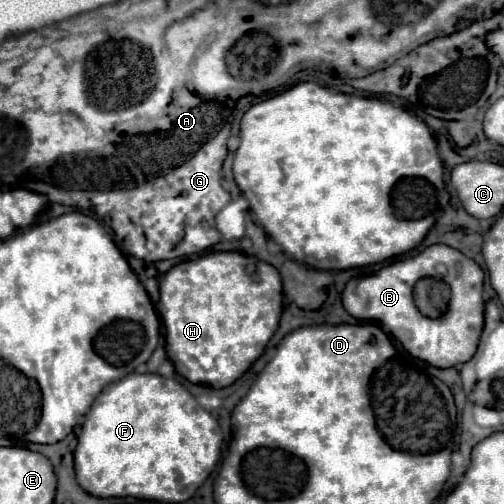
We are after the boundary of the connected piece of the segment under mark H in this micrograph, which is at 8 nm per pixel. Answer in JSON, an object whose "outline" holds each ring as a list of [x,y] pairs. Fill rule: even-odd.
{"outline":[[[208,252],[198,260],[184,260],[170,268],[160,282],[157,311],[166,331],[166,352],[176,372],[194,384],[230,386],[258,360],[278,328],[282,308],[276,308],[276,268],[242,252]]]}

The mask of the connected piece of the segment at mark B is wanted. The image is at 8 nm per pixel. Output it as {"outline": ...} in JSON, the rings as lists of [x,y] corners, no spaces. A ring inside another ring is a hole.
{"outline":[[[434,244],[416,256],[398,260],[373,274],[351,279],[342,292],[342,302],[348,314],[352,314],[356,320],[380,322],[410,356],[436,368],[452,368],[468,362],[476,352],[484,326],[482,282],[484,272],[474,260],[456,248]],[[423,277],[436,277],[450,285],[452,293],[448,310],[438,320],[422,316],[414,306],[412,290]]]}

